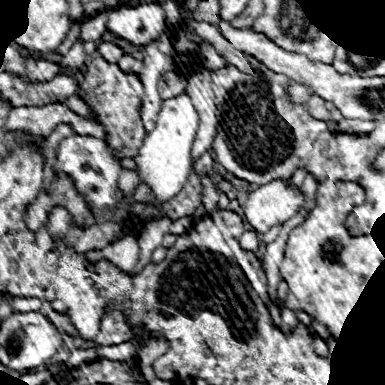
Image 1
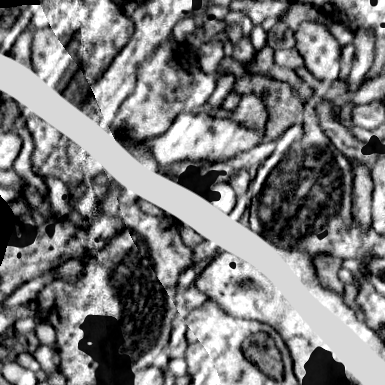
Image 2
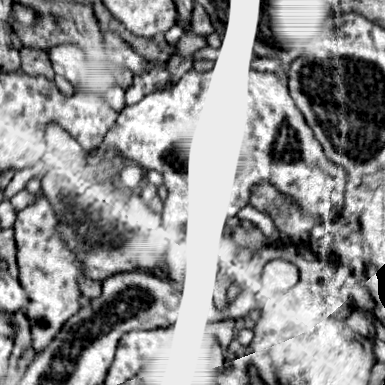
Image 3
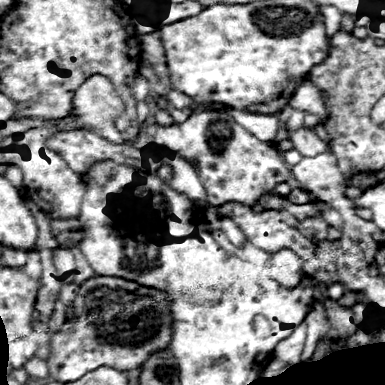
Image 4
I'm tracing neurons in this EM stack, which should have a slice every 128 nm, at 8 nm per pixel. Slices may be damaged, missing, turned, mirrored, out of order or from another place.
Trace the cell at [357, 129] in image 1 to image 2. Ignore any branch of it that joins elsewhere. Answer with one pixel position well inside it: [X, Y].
[351, 293]

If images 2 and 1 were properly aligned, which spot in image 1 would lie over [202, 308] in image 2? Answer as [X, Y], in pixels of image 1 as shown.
[288, 254]

